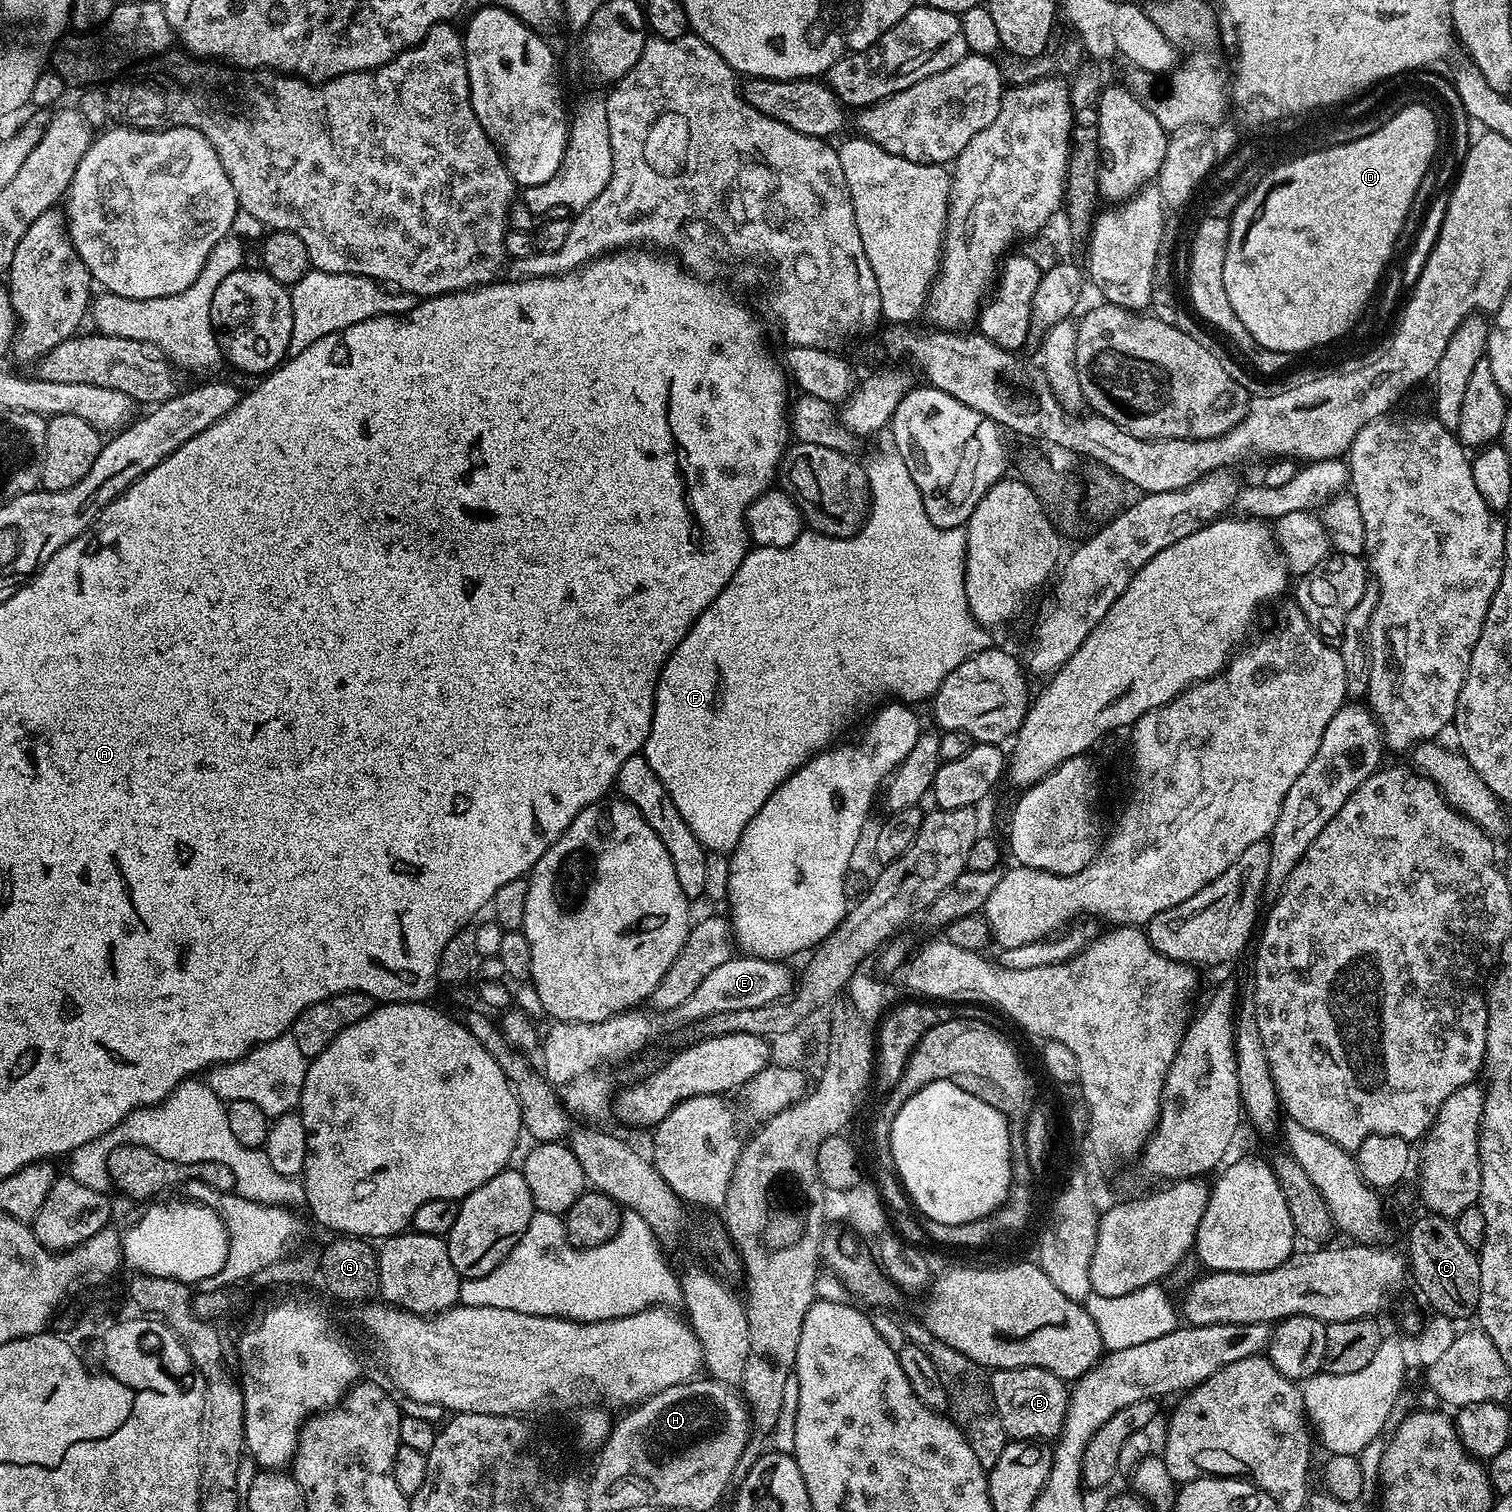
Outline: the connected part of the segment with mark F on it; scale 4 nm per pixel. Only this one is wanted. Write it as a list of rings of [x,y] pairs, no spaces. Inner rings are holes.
[[[887,446],[881,452],[874,453],[869,460],[866,460],[866,471],[868,473],[868,485],[872,487],[872,511],[868,513],[868,521],[855,536],[847,536],[840,540],[836,536],[822,536],[818,532],[805,530],[801,532],[800,537],[793,544],[785,548],[753,547],[748,555],[744,557],[742,566],[738,566],[734,578],[730,578],[730,582],[720,591],[718,598],[714,598],[714,602],[710,602],[710,606],[706,606],[703,614],[692,623],[692,627],[684,635],[682,642],[678,642],[676,649],[668,655],[664,669],[660,671],[660,677],[656,683],[656,701],[652,711],[652,725],[650,726],[648,741],[643,746],[642,755],[650,762],[650,770],[654,770],[654,774],[658,774],[662,786],[666,786],[678,814],[686,822],[686,826],[690,826],[694,838],[698,838],[698,842],[709,853],[731,853],[735,849],[736,843],[742,838],[750,818],[754,818],[754,814],[758,814],[758,810],[762,810],[766,798],[770,798],[770,794],[774,794],[776,787],[786,777],[793,776],[817,752],[824,751],[837,739],[832,730],[836,726],[838,712],[832,712],[832,708],[828,708],[828,704],[826,704],[826,708],[818,708],[818,712],[810,712],[810,710],[814,710],[812,706],[814,706],[814,700],[818,700],[818,696],[814,698],[814,690],[798,690],[796,688],[798,682],[794,682],[794,680],[798,676],[794,676],[794,668],[792,668],[794,640],[798,642],[798,652],[800,652],[804,642],[806,642],[806,646],[808,646],[808,642],[812,642],[812,646],[816,644],[814,636],[818,632],[822,632],[822,634],[828,632],[830,634],[830,630],[832,630],[832,634],[834,634],[834,630],[836,630],[836,636],[838,636],[838,630],[842,628],[842,624],[840,624],[842,618],[836,620],[834,616],[830,616],[830,608],[826,608],[828,612],[824,614],[824,610],[822,610],[822,588],[924,588],[924,602],[920,600],[916,604],[916,612],[908,612],[908,616],[896,618],[894,626],[882,626],[882,622],[886,622],[886,620],[880,618],[878,628],[876,626],[874,628],[864,628],[864,626],[862,628],[860,626],[858,628],[856,626],[854,628],[844,628],[844,638],[840,638],[840,644],[838,644],[838,638],[836,638],[836,650],[840,646],[840,650],[844,650],[844,654],[846,654],[842,658],[852,658],[852,662],[854,662],[854,666],[848,672],[852,676],[848,676],[848,680],[846,680],[850,684],[848,690],[846,690],[848,702],[854,702],[854,698],[856,700],[864,698],[864,705],[868,706],[875,700],[882,702],[887,698],[895,698],[900,702],[913,702],[912,700],[924,700],[927,696],[928,699],[935,697],[944,679],[954,670],[958,670],[958,666],[962,666],[962,662],[966,662],[966,658],[970,658],[990,646],[990,640],[988,640],[989,629],[972,616],[971,608],[967,602],[964,573],[968,560],[969,533],[963,527],[939,529],[938,526],[931,524],[926,516],[926,510],[923,508],[922,494],[919,493],[914,478],[910,476],[906,464],[894,447]],[[918,628],[924,628],[924,632],[930,634],[930,648],[926,648],[926,652],[922,652],[922,660],[924,660],[922,666],[918,666],[916,658],[910,654],[910,652],[916,650],[914,644],[910,642],[910,632],[918,632]],[[872,640],[874,642],[878,640],[878,646],[880,646],[880,650],[874,652],[876,656],[872,654],[870,648],[866,648],[866,644],[872,646]]]

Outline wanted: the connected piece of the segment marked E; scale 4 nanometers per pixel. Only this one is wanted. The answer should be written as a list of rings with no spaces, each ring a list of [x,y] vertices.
[[[734,956],[717,969],[709,973],[690,996],[692,1004],[720,1004],[712,1008],[714,1013],[725,1013],[729,1010],[758,1009],[785,999],[793,991],[794,980],[788,973],[787,963],[779,960],[759,960],[756,957]]]

